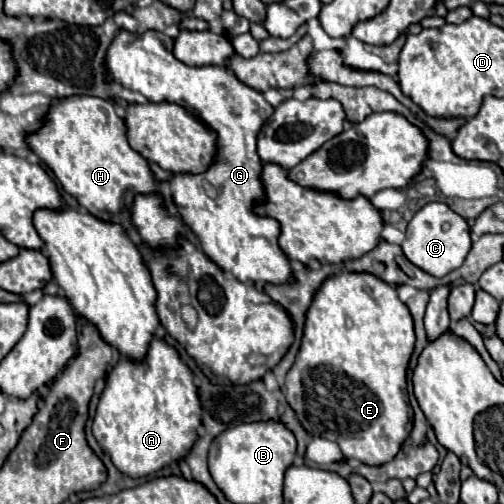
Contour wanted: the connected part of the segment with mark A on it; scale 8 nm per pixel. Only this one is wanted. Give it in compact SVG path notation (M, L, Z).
M153 338L141 364L119 358L109 370L93 420L93 436L119 472L131 478L143 478L171 462L183 460L197 440L199 424L201 402L191 370L169 344Z

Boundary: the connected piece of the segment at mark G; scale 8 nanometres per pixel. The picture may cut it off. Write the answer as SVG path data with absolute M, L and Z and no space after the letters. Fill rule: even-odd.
M119 30L117 36L111 40L109 48L107 48L107 56L105 56L105 72L109 76L111 82L117 82L121 84L123 88L127 90L133 90L133 92L141 92L149 102L175 102L175 104L181 104L185 106L193 116L197 116L203 124L207 124L215 134L217 134L217 160L213 160L213 164L201 174L173 174L171 178L171 194L173 194L173 202L177 206L177 212L181 214L183 222L191 228L191 232L195 234L195 238L199 240L201 244L201 250L223 270L223 272L231 272L237 280L241 282L253 282L253 284L291 284L293 282L293 270L289 266L289 260L287 256L281 252L277 240L279 240L279 222L269 218L269 216L259 216L253 212L253 206L255 204L263 204L265 202L265 188L261 188L261 158L257 156L257 146L255 146L255 140L257 140L257 134L265 122L265 118L269 118L273 114L273 106L263 98L261 92L249 88L247 84L243 84L241 80L237 80L237 76L233 76L233 72L229 72L227 68L223 66L187 66L183 62L179 62L175 56L173 56L173 38L171 36L165 36L163 32L157 32L157 30L147 30L143 34L133 34L133 32L127 32L127 30Z

